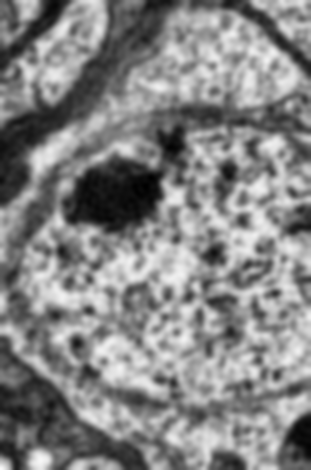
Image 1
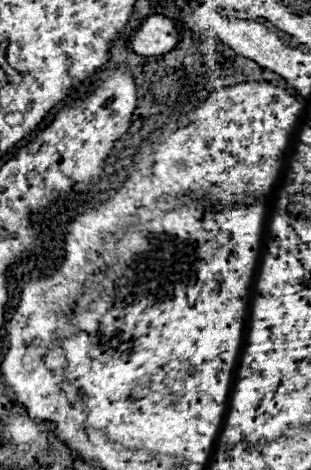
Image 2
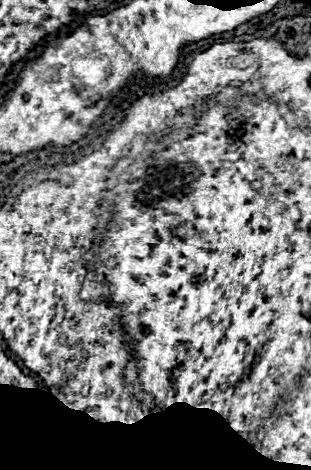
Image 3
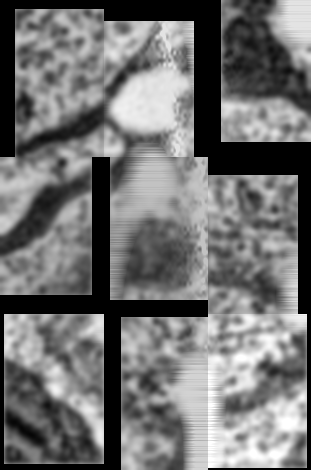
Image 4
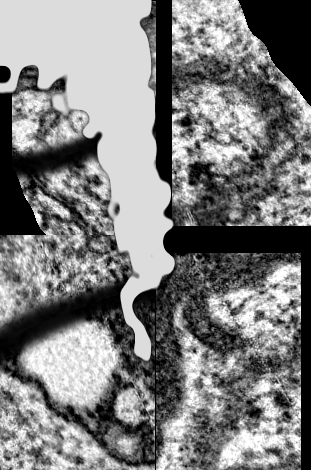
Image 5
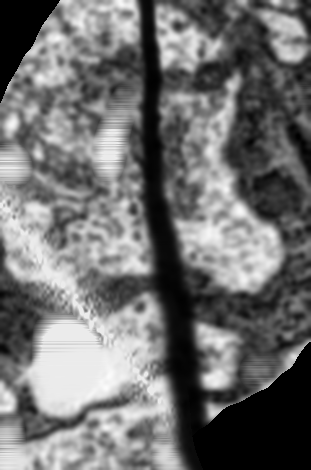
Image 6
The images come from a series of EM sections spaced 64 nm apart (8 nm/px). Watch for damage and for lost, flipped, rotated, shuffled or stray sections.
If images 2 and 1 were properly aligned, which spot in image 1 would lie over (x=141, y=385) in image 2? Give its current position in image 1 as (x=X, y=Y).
(x=107, y=308)

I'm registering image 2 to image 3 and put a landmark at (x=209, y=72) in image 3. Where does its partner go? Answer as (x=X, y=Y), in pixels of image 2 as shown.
(x=45, y=311)

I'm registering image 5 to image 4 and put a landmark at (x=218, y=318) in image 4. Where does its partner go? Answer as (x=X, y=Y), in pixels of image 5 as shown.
(x=198, y=153)

